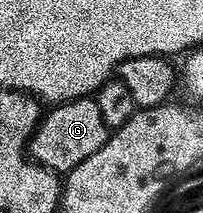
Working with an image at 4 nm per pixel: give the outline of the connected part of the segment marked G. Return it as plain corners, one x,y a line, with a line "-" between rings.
96,98
77,99
73,103
54,106
50,111
53,112
50,115
48,112
42,118
36,133
29,141
27,151
34,163
65,177
70,171
79,169
79,165
83,165
87,157
95,157
99,149
109,144
111,132
107,121
103,121
103,113

